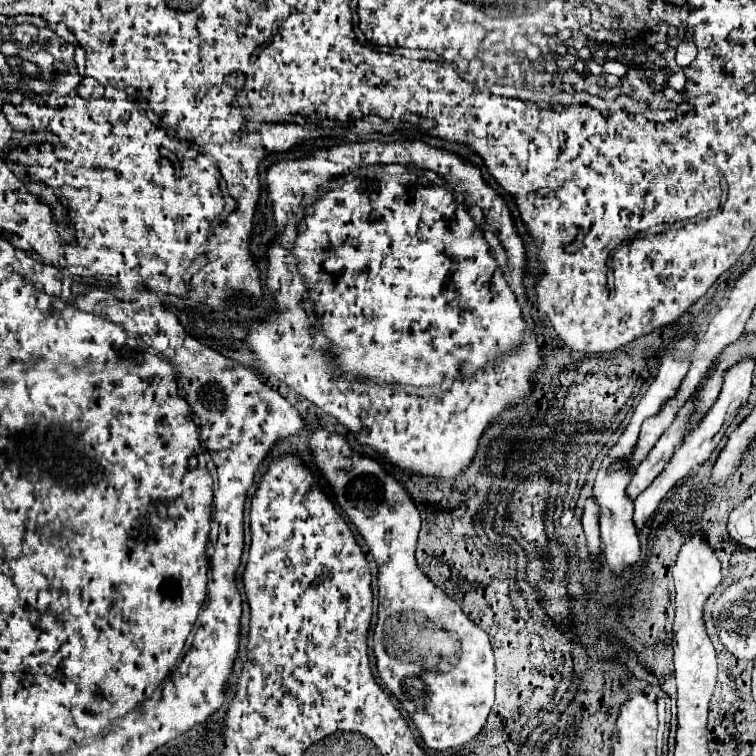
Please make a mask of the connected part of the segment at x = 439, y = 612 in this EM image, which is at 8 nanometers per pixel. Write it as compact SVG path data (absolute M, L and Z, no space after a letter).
M314 431L310 437L312 457L316 467L322 471L324 479L336 493L338 505L348 513L350 521L356 525L364 541L368 543L376 563L378 563L378 623L374 629L374 653L376 667L384 685L396 695L402 707L410 713L416 729L420 731L426 747L430 749L450 749L474 739L494 705L494 653L488 635L474 625L446 593L442 593L416 565L416 539L420 531L420 513L414 505L408 489L390 475L378 461L368 455L354 451L346 437Z

